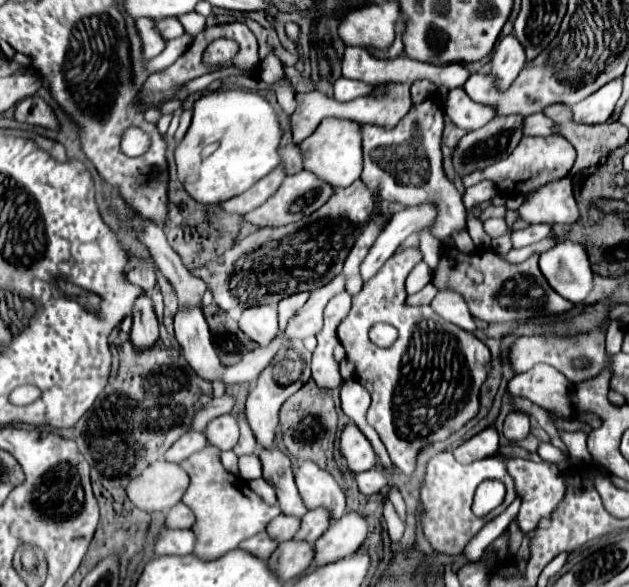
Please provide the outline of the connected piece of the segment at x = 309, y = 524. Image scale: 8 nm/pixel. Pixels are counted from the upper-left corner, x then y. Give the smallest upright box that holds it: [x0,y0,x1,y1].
[297,508,331,542]

